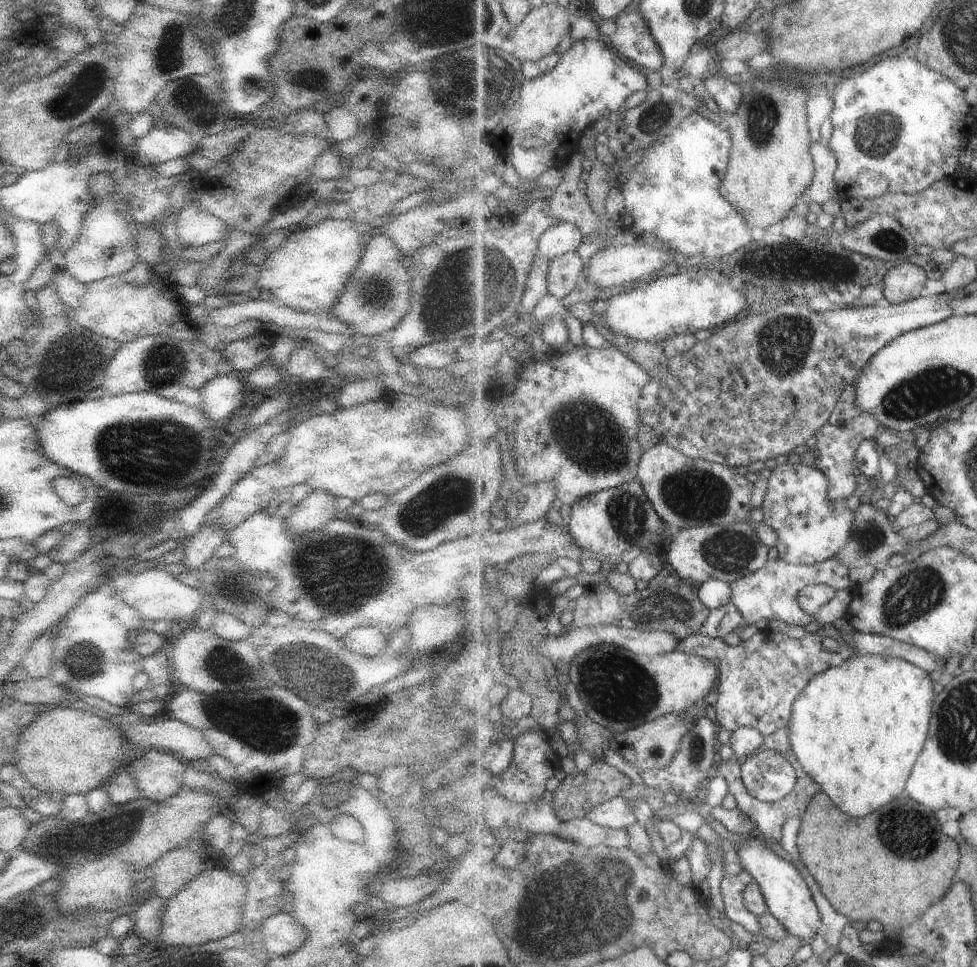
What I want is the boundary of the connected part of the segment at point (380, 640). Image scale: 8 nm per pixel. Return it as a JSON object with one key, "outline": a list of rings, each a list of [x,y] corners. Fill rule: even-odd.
{"outline":[[[376,627],[353,628],[343,636],[341,642],[347,650],[367,657],[379,657],[388,651],[388,638]]]}

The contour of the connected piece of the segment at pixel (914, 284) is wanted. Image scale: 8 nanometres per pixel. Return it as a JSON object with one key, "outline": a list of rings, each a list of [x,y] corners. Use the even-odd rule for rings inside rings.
{"outline":[[[902,262],[881,280],[880,285],[889,303],[903,303],[921,297],[927,280],[927,272],[921,266]]]}

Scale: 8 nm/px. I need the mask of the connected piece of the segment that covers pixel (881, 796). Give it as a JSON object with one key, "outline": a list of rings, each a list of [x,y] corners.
{"outline":[[[856,654],[852,658],[849,658],[849,660],[843,662],[843,664],[837,667],[831,667],[823,673],[817,674],[817,676],[807,684],[803,693],[799,694],[799,698],[795,700],[790,726],[788,727],[789,742],[794,752],[793,756],[795,756],[799,764],[803,766],[803,769],[809,774],[811,780],[815,780],[815,782],[821,786],[823,792],[833,800],[833,803],[842,812],[850,816],[859,816],[859,818],[861,818],[861,816],[867,816],[867,814],[875,812],[879,806],[883,806],[883,804],[891,802],[893,798],[897,798],[897,796],[901,794],[901,790],[906,790],[915,764],[922,754],[925,740],[930,738],[930,724],[934,713],[933,700],[935,700],[935,698],[933,680],[931,680],[931,676],[929,676],[927,670],[923,670],[923,668],[915,666],[914,663],[896,657]]]}

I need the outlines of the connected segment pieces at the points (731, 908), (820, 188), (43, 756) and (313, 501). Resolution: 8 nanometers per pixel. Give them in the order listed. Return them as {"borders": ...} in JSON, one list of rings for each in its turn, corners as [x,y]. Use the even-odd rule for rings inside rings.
{"borders":[[[[744,869],[736,876],[724,874],[720,884],[720,892],[724,903],[725,915],[730,921],[738,923],[750,934],[754,934],[759,940],[768,945],[771,940],[761,932],[759,916],[753,914],[745,906],[745,890],[753,881],[753,876]]],[[[825,139],[813,142],[811,154],[814,155],[816,167],[814,181],[802,198],[799,198],[798,204],[815,203],[821,207],[829,200],[839,197],[838,183],[835,182],[839,158],[837,152],[831,148],[830,142]]],[[[83,706],[53,707],[27,726],[19,734],[15,744],[15,768],[21,776],[41,793],[62,793],[66,796],[71,793],[87,795],[98,787],[106,787],[109,780],[125,768],[124,763],[128,758],[125,742],[117,728],[109,724],[105,715]]],[[[325,490],[310,491],[307,498],[293,507],[285,520],[287,532],[303,534],[311,532],[315,528],[321,528],[335,516],[341,516],[337,506],[338,498],[333,494],[327,494]]]]}

